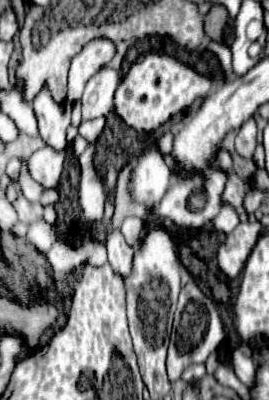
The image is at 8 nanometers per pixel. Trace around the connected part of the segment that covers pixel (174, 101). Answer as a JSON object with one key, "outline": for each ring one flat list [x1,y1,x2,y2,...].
{"outline":[[146,54,142,62,134,62,124,76,114,96,114,108,118,116,138,132,152,132,170,120,174,114,192,106,196,98,208,94,212,80,198,74,194,68,178,62,168,54]]}

